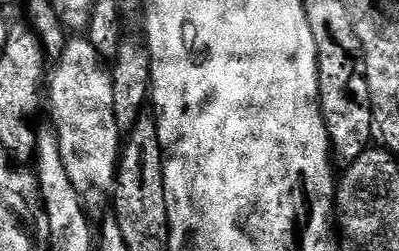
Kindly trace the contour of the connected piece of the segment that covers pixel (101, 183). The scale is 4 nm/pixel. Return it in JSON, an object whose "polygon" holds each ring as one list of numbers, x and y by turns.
{"polygon":[[76,35,69,40,68,46,55,62,56,70,51,70,50,80,46,85,46,101,52,104,51,128,56,130,58,147,62,151,62,167,66,167,66,175,70,175,70,183,74,183,76,192,100,193,103,189,111,190,116,180,116,167,120,160,122,148,122,130,114,119,114,87,112,75,104,58,100,57,87,36]]}

